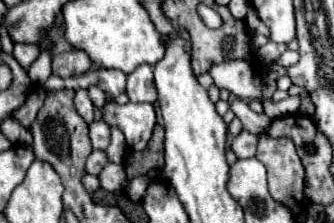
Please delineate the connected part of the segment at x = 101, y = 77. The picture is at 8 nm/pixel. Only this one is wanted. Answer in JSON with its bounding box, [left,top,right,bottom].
[44,68,126,98]

